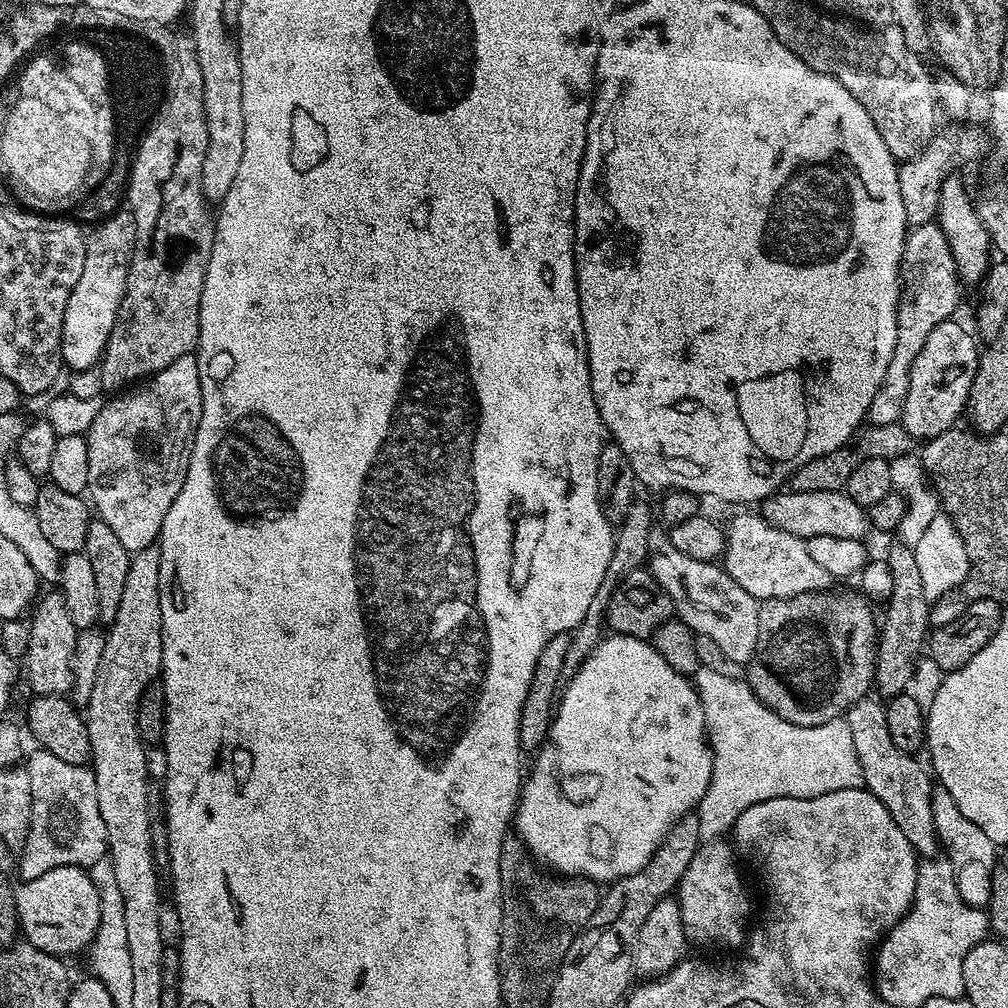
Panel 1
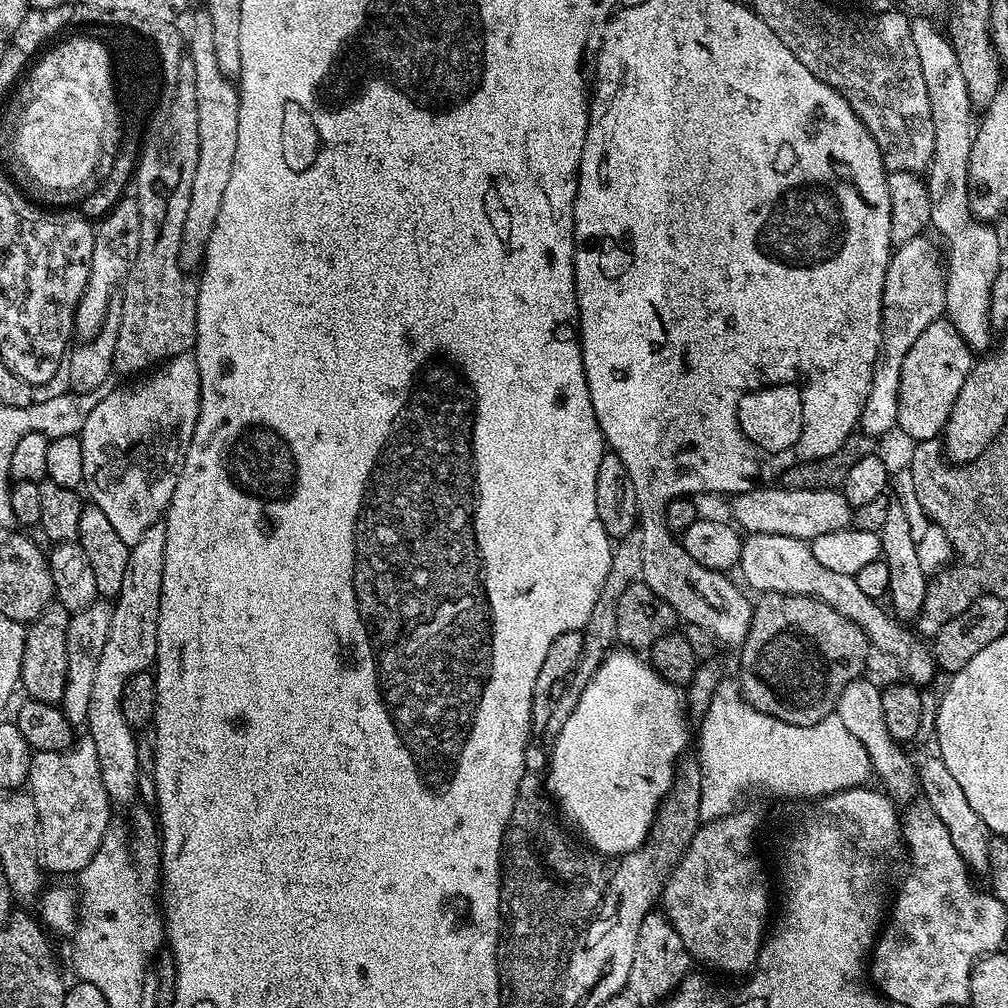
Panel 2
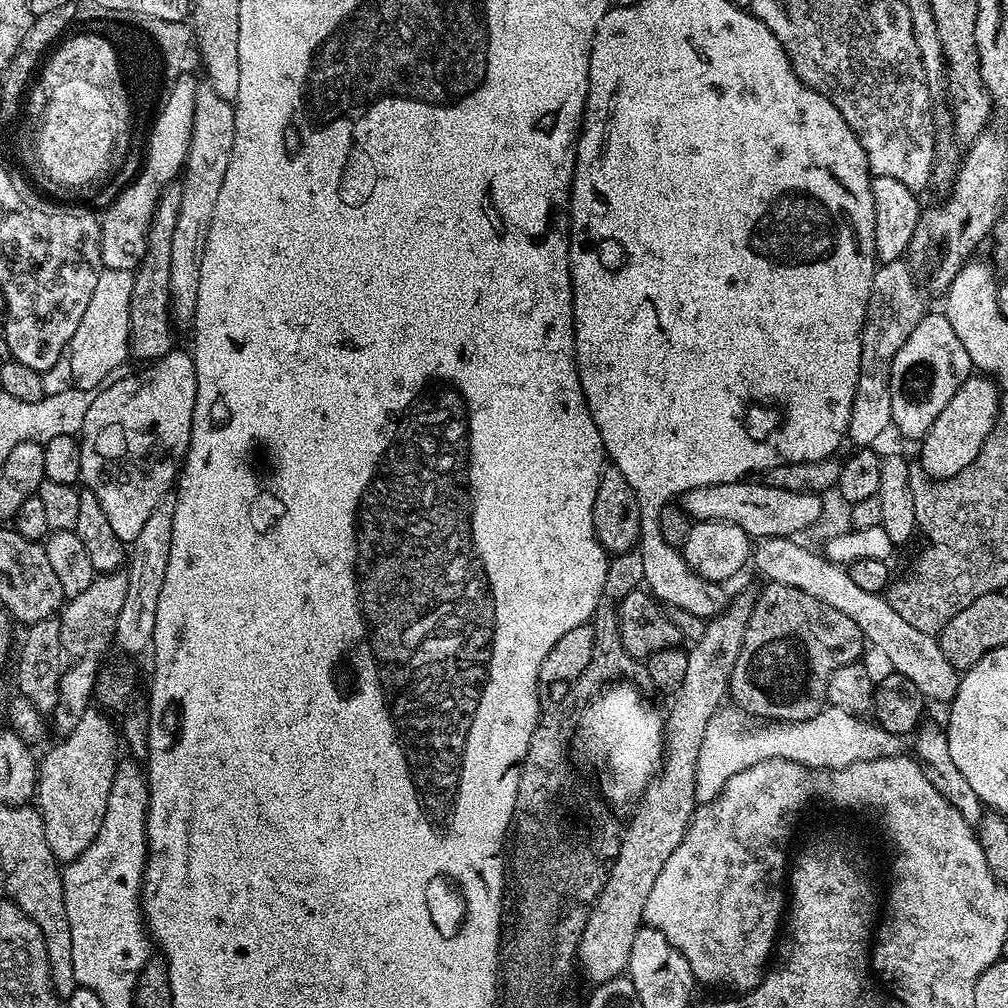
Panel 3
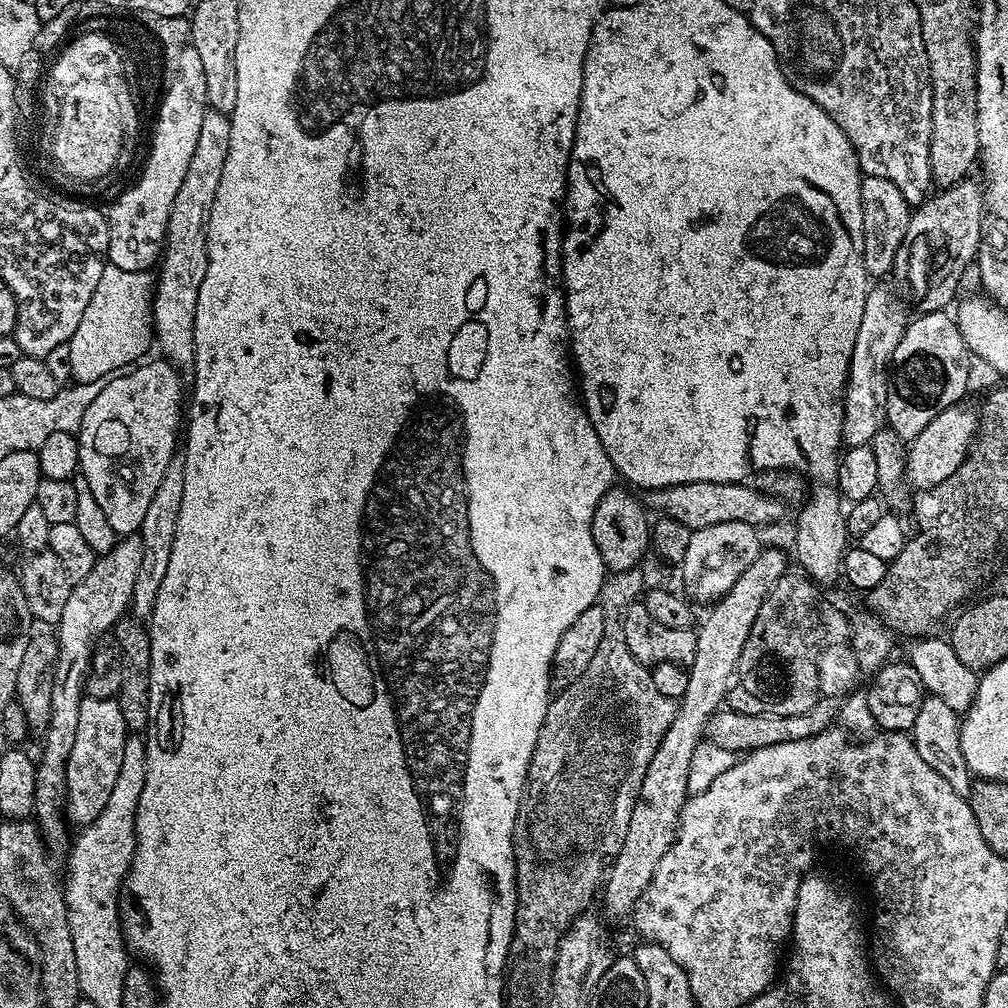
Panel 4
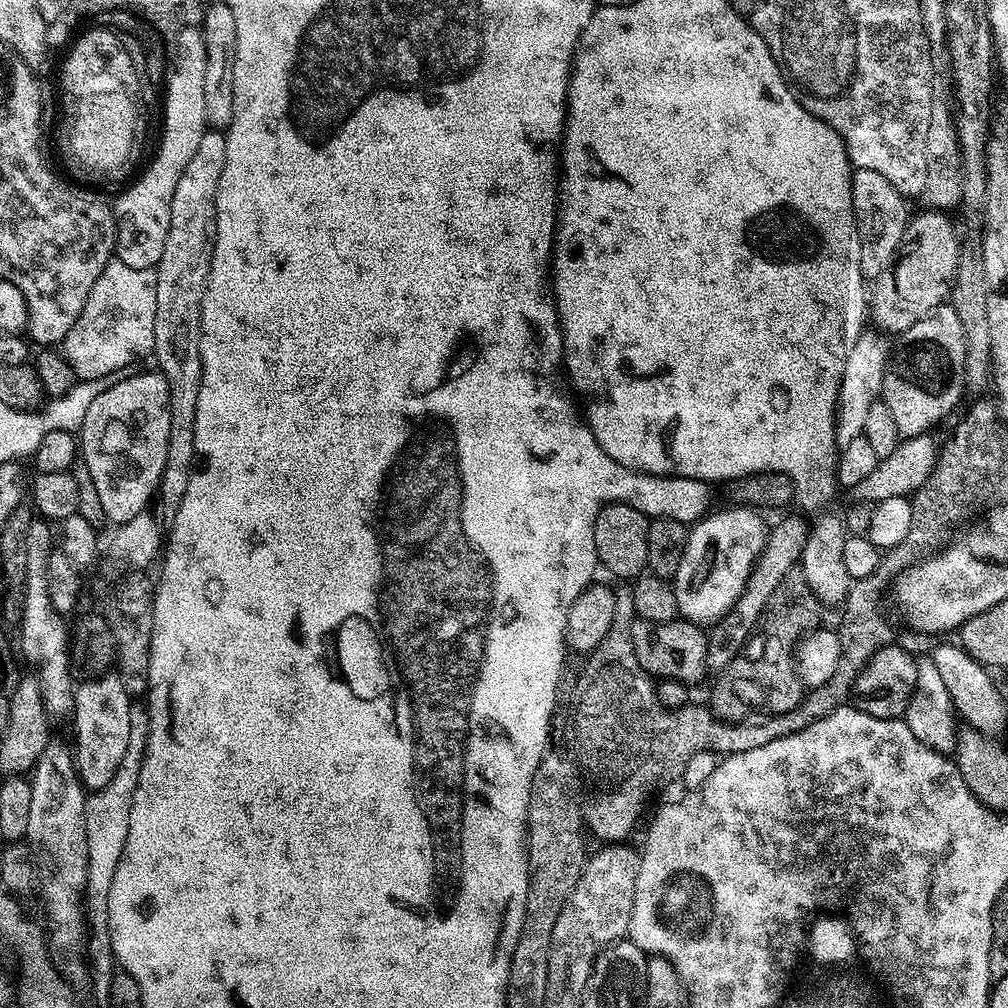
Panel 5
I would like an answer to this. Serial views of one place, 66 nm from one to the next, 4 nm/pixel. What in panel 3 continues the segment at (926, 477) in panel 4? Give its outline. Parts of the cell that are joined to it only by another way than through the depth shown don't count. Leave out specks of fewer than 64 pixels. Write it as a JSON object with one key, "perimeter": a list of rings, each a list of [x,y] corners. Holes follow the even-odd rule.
{"perimeter":[[[973,374],[946,402],[942,414],[934,418],[934,426],[919,441],[920,464],[925,477],[932,480],[945,480],[970,466],[982,450],[990,430],[994,430],[996,415],[1000,412],[1001,389],[996,381],[984,374]]]}

